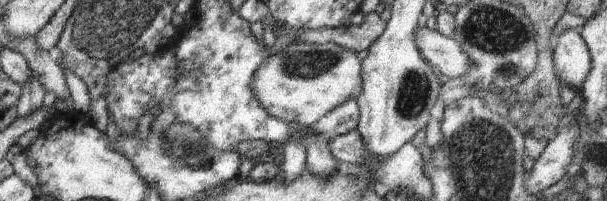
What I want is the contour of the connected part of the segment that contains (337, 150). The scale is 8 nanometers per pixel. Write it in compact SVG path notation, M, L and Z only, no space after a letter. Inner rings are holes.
M357 129L329 139L327 145L333 157L340 162L350 162L359 166L371 162L368 149Z

